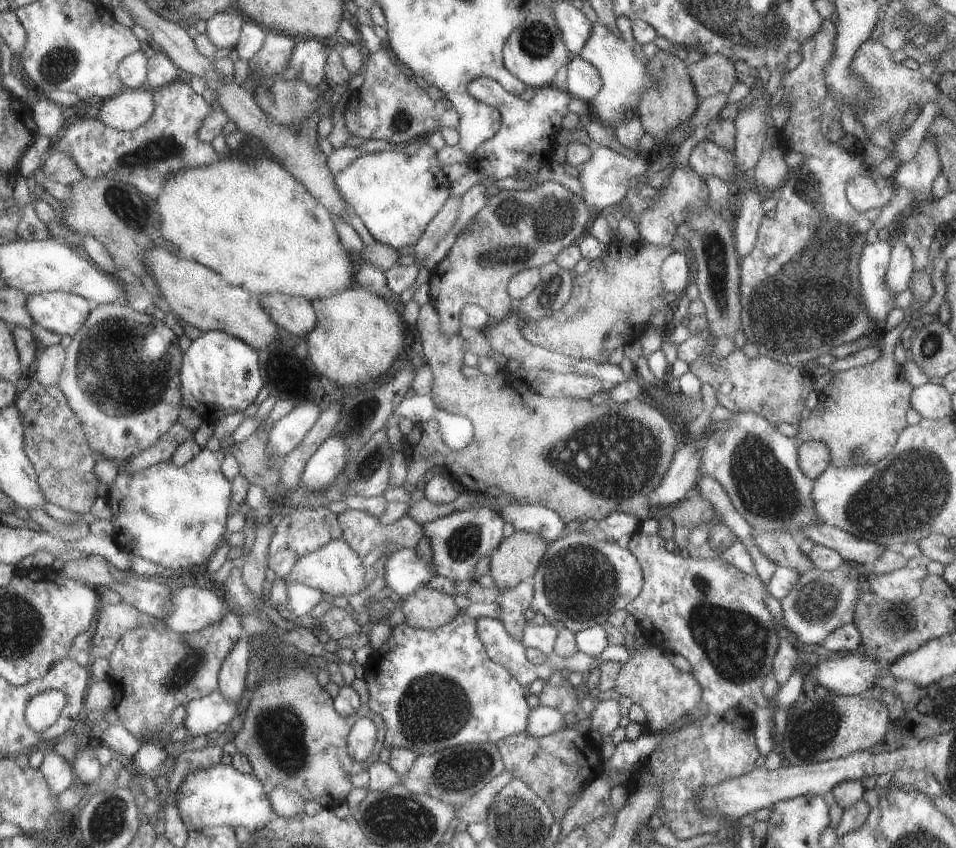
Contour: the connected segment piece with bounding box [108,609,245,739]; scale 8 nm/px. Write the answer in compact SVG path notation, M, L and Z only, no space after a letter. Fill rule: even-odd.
M232 609L229 610L228 616L223 621L196 633L183 634L145 627L130 630L119 640L113 654L108 656L109 662L111 662L109 683L114 693L111 707L114 708L117 718L119 718L119 725L125 726L129 732L142 739L151 735L163 736L161 728L163 728L163 724L167 724L171 720L171 714L177 708L181 708L181 706L187 708L190 702L203 698L218 689L221 667L224 665L225 658L229 658L237 646L237 640L244 634L240 614L233 613Z

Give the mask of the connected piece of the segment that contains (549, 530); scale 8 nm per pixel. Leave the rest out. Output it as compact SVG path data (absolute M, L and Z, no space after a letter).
M508 504L492 508L502 515L505 522L513 526L514 531L525 531L542 536L548 543L563 534L561 518L541 505Z

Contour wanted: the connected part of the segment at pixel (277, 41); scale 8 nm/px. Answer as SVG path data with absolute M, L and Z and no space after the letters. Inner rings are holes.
M269 32L261 50L249 61L249 68L258 74L278 74L287 68L293 50L297 48L298 38L284 32Z

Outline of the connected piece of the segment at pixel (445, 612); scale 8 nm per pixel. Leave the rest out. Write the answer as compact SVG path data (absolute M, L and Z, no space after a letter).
M419 588L417 592L403 600L403 603L397 605L405 616L405 622L409 626L417 629L439 629L440 626L451 622L460 612L455 604L454 595L445 594L432 588Z

